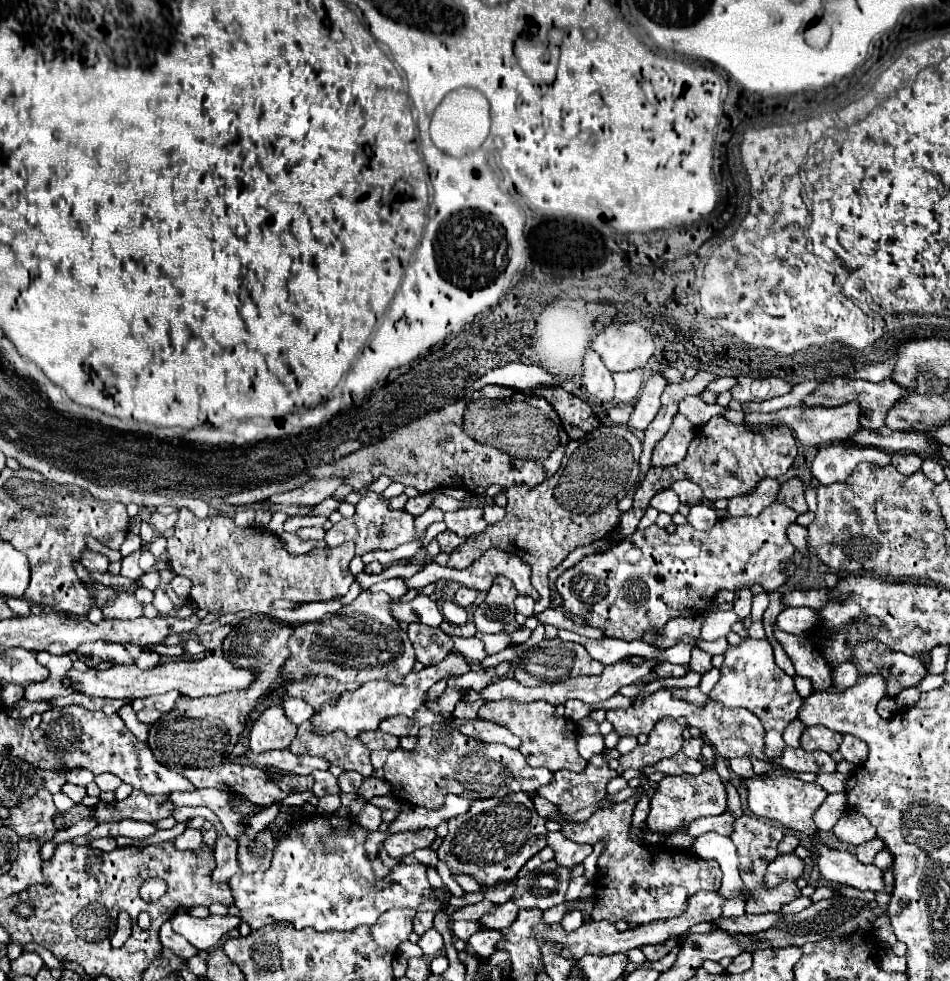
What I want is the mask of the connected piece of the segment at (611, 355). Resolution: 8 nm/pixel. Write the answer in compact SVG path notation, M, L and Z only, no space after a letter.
M616 322L604 328L590 344L602 352L604 364L612 372L644 368L656 350L654 336L638 322Z

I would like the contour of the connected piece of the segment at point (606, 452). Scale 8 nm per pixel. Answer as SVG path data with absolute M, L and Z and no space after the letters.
M600 424L598 428L588 432L586 436L582 436L578 440L570 440L566 446L566 456L564 456L558 472L534 488L528 488L524 484L522 486L508 486L504 490L506 498L508 498L506 516L500 522L490 524L486 532L474 536L474 538L466 538L466 542L460 544L450 554L448 566L458 568L458 570L468 568L474 560L478 560L490 548L500 548L500 550L518 554L522 560L526 560L532 566L532 586L540 594L540 598L534 606L534 616L548 610L550 608L548 572L558 568L562 564L562 560L574 548L592 544L594 540L600 540L618 528L620 514L622 514L618 510L618 502L636 486L636 480L640 474L640 462L638 462L640 454L642 454L642 442L636 438L636 434L632 430L628 430L628 426L620 426L620 424L612 424L612 426Z

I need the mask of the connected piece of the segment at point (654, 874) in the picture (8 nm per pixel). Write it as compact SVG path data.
M642 788L620 804L612 808L600 808L590 820L582 824L568 822L560 808L538 794L534 794L534 808L544 820L554 820L562 826L562 834L572 842L596 844L604 842L604 848L598 856L598 872L594 878L596 906L592 910L592 920L608 922L636 922L646 924L660 918L676 918L688 908L688 898L700 890L714 892L720 888L722 872L716 860L702 860L688 850L664 850L658 852L658 846L648 846L644 842L630 840L632 812L642 796Z

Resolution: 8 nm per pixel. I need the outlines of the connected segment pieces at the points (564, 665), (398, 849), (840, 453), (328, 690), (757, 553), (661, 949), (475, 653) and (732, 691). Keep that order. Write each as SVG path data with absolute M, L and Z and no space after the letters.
M558 638L554 640L544 640L518 658L518 664L512 670L512 676L522 684L522 686L538 686L540 682L562 682L572 676L590 676L590 674L602 674L604 664L598 660L592 660L582 644L576 642L562 642Z
M430 828L416 830L416 832L398 832L398 834L390 834L384 840L384 848L390 858L402 858L406 854L412 854L418 848L430 848L434 838L436 832Z
M824 446L818 450L812 462L812 474L820 484L836 484L844 482L852 470L860 464L872 464L872 470L890 464L890 454L878 448L860 448L860 446Z
M364 590L340 612L298 626L288 640L290 656L284 662L276 684L290 698L302 698L318 712L326 702L334 702L342 692L354 690L368 680L390 678L390 682L400 682L412 672L416 658L406 632L390 616L388 602L388 594Z
M774 502L758 518L722 518L706 532L684 524L678 526L674 534L668 534L664 528L654 524L646 530L636 530L630 538L624 538L602 554L584 556L578 564L564 570L556 578L554 586L562 596L566 612L584 618L588 626L600 628L608 638L620 638L626 642L638 640L644 632L662 628L670 618L704 614L712 604L714 594L720 590L736 592L740 588L750 588L752 584L760 584L766 592L778 590L786 582L786 574L780 570L780 564L792 558L794 552L788 544L786 528L796 520L796 516L798 514L788 506Z
M670 938L670 942L664 942L664 944L658 944L658 946L642 946L642 952L644 952L646 960L656 962L656 960L664 958L676 944L678 944L678 938Z
M450 636L452 638L452 642L454 642L454 648L456 648L456 652L460 652L462 656L466 656L468 660L476 660L476 662L480 662L480 660L484 660L488 654L486 654L486 650L484 650L484 644L482 644L482 640L478 640L476 636L472 636L472 638L458 638L458 636Z
M746 638L738 646L728 646L720 672L720 680L710 692L710 698L722 702L726 708L754 710L766 730L766 756L778 756L784 748L784 728L796 718L804 700L794 690L794 680L776 666L770 642Z

